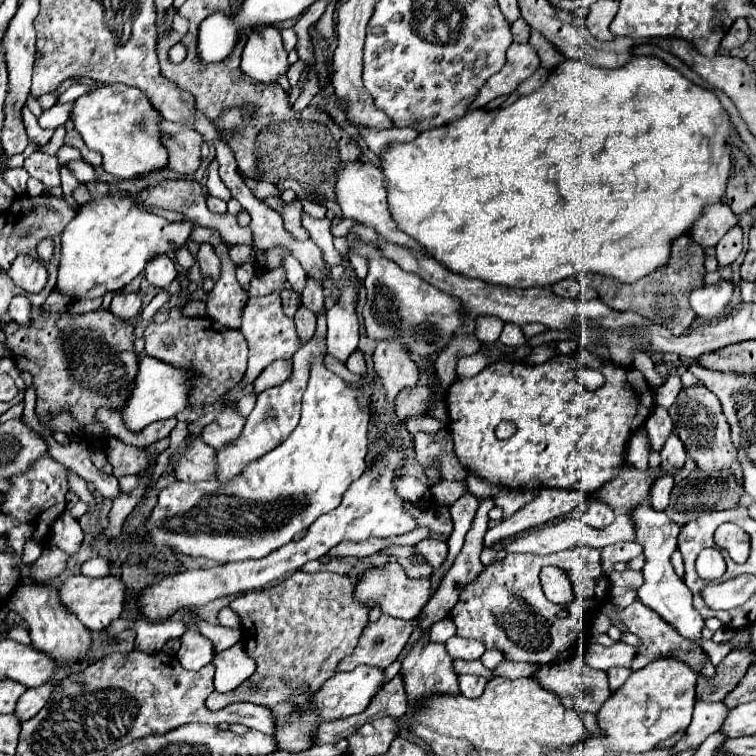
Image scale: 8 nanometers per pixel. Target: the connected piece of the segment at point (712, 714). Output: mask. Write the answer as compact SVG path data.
M697 701L691 725L689 725L685 737L673 745L673 749L677 753L687 751L687 749L699 749L701 743L707 739L707 735L715 733L717 727L721 727L727 713L729 713L729 709L723 703Z

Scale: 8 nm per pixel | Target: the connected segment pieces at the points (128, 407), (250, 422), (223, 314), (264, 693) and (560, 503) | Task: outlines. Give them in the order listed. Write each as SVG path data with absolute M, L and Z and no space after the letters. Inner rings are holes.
M143 355L139 361L137 375L135 375L135 387L131 389L119 413L123 417L125 427L135 433L135 431L145 429L153 421L169 419L181 413L187 407L187 401L189 401L187 397L189 397L189 379L185 379L181 371L177 371L175 367L169 367L167 363L161 363L159 359Z
M321 313L321 317L317 317L317 331L315 331L313 339L293 355L293 373L289 375L289 379L285 379L277 387L271 387L271 389L259 393L257 405L249 413L239 439L235 439L233 443L229 443L217 451L215 465L217 465L217 479L221 483L225 483L233 475L241 473L245 469L245 465L251 463L253 459L257 459L257 457L269 453L271 449L275 449L277 445L281 445L289 437L289 433L297 427L299 417L301 417L301 397L305 393L307 379L309 379L309 359L317 357L323 351L323 347L325 347L325 313Z
M217 245L215 251L223 261L223 271L221 279L215 283L213 291L207 295L207 313L211 319L217 323L229 327L229 329L239 329L241 327L241 315L243 309L249 301L249 295L241 289L241 285L235 279L235 267L227 257L229 245Z
M373 563L349 577L331 571L295 571L271 589L251 591L231 601L229 607L241 617L241 641L247 655L257 663L257 671L245 683L241 683L241 687L229 693L213 691L205 705L211 711L235 701L265 705L277 719L275 737L279 749L309 749L309 735L313 735L313 729L317 729L315 723L321 721L317 715L313 715L313 711L309 711L309 695L313 695L313 691L317 691L317 687L321 687L321 683L335 673L337 663L341 657L349 655L353 645L357 645L357 639L369 621L369 607L361 605L353 591L355 583L361 581L365 571L371 567ZM249 623L255 627L255 635L249 633Z
M541 489L535 493L535 499L529 501L525 507L521 507L515 515L503 519L499 525L489 529L485 533L485 545L491 547L493 543L505 537L527 531L555 517L563 517L583 501L585 497L573 489Z

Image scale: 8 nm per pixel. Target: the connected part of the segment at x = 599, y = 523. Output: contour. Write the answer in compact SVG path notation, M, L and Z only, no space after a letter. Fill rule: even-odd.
M589 501L587 503L587 511L583 515L583 521L589 527L603 529L609 523L613 523L613 519L615 519L615 513L613 513L613 509L607 503L603 503L603 501Z

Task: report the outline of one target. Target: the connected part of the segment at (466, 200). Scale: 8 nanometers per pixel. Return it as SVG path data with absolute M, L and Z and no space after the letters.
M633 57L619 69L603 69L569 59L551 71L541 89L531 95L521 95L509 107L469 111L449 125L419 133L411 143L387 145L381 155L381 171L385 175L391 217L407 235L429 251L435 261L453 273L481 279L489 285L520 289L552 286L581 273L599 273L623 283L635 283L661 267L661 263L669 261L669 243L677 235L689 231L693 221L699 219L703 205L725 201L725 183L731 167L729 147L725 147L729 135L729 115L721 107L719 99L711 91L689 83L677 69L669 67L659 57Z

